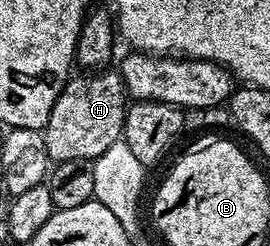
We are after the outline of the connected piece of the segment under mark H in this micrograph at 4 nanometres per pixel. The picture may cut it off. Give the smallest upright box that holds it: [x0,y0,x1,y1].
[42,70,126,164]

